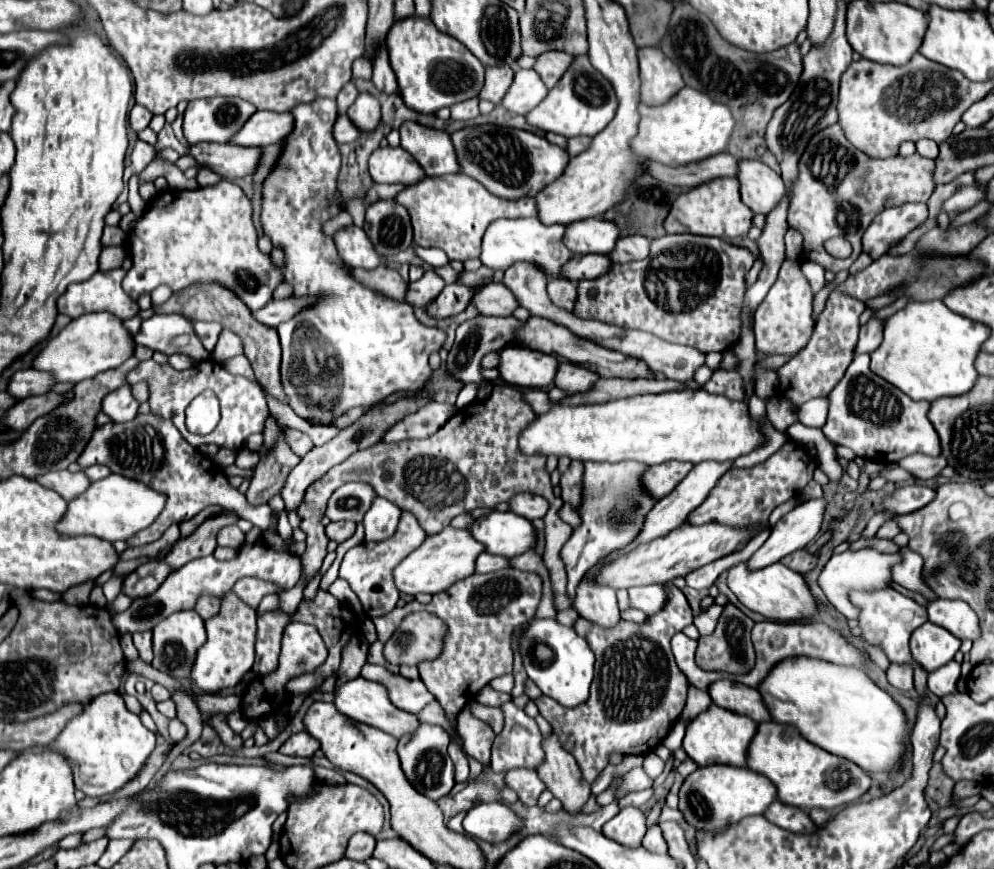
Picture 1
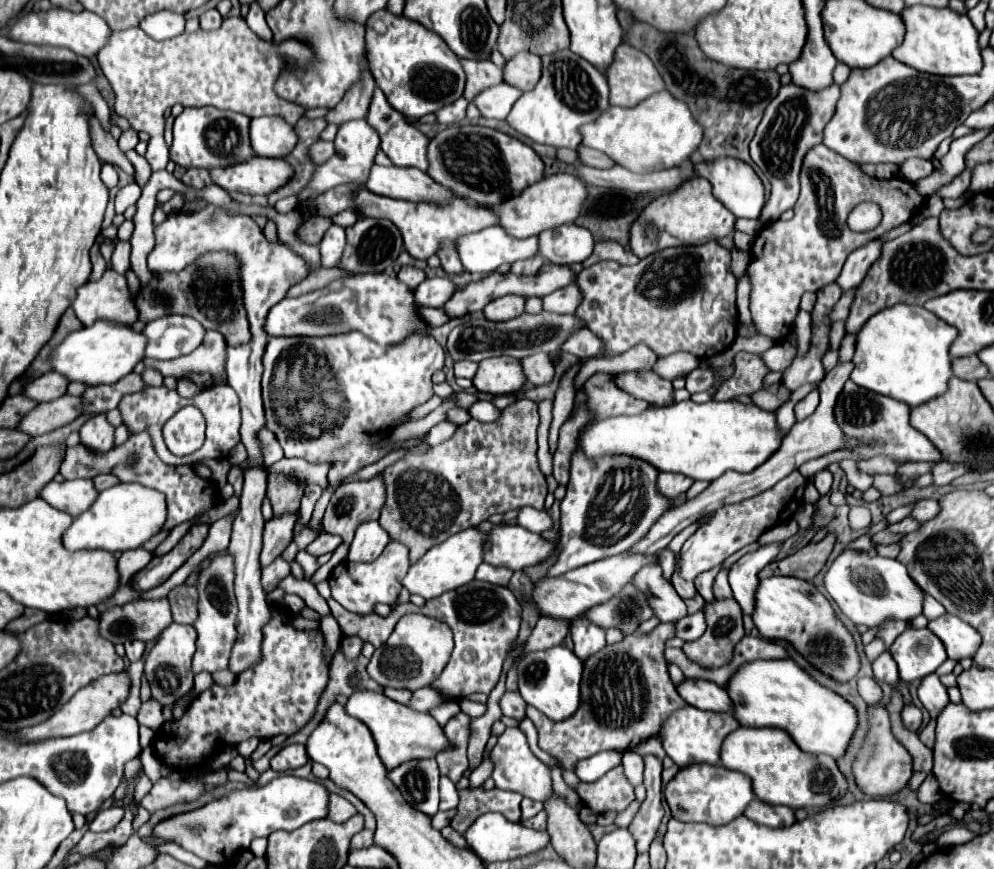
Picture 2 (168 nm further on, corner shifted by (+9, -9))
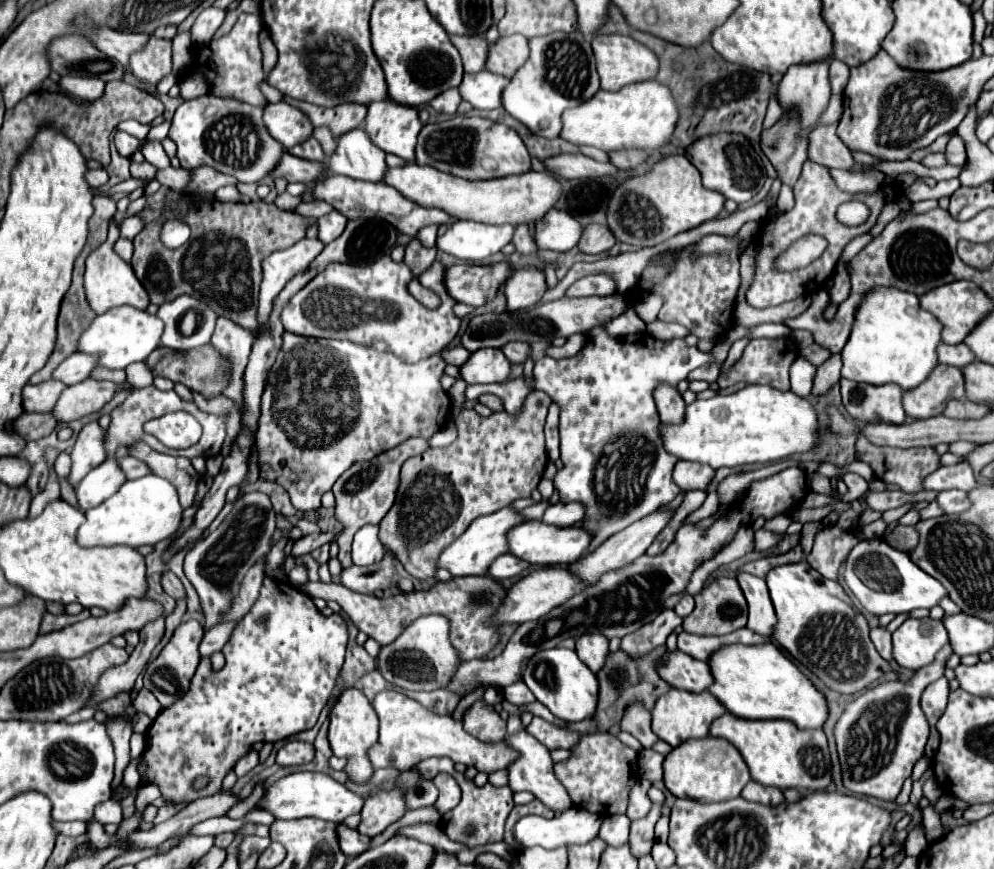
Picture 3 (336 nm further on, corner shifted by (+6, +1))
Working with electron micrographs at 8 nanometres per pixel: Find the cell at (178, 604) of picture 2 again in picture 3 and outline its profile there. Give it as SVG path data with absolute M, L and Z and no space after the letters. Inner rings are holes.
M165 571L165 573L161 575L161 585L163 585L163 591L165 591L167 595L171 595L173 599L181 599L181 597L185 597L183 583L179 581L179 577L177 577L175 573Z

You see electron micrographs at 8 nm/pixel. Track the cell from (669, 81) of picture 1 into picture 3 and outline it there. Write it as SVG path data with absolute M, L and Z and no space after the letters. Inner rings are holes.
M597 35L593 37L593 53L597 63L597 73L601 79L601 89L619 91L621 87L637 81L647 81L657 75L659 61L651 49L641 45L639 41L623 35Z

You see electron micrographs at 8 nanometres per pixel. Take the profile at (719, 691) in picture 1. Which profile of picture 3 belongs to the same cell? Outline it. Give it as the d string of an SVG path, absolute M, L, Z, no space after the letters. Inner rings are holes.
M679 649L673 653L665 653L659 659L657 673L663 681L667 681L675 689L701 693L707 691L713 683L709 665L705 661L695 661L693 657L687 657Z

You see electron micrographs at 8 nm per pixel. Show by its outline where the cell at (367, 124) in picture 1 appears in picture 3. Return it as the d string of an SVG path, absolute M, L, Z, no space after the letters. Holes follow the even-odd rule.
M359 127L337 139L337 151L327 161L325 177L337 173L351 179L381 181L387 169L383 149L371 145L371 139Z

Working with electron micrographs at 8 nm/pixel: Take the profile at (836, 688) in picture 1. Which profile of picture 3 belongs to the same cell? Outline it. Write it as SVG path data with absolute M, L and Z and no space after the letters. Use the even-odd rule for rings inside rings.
M773 643L723 645L719 653L711 653L709 667L713 675L709 693L741 719L787 719L799 729L819 729L827 719L825 697Z

